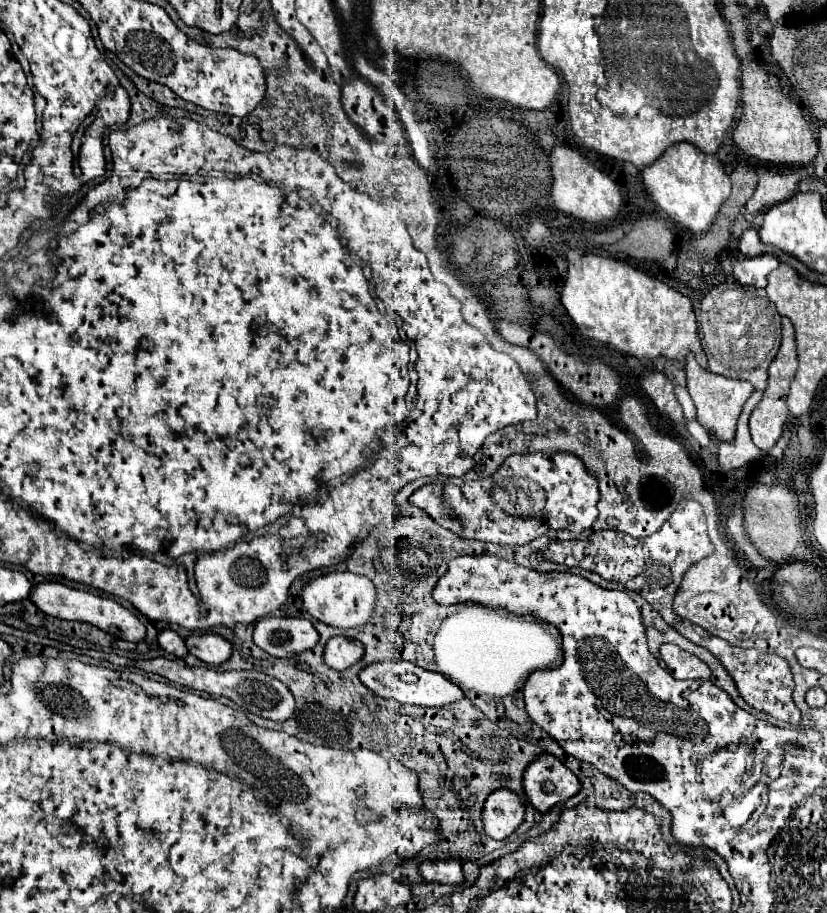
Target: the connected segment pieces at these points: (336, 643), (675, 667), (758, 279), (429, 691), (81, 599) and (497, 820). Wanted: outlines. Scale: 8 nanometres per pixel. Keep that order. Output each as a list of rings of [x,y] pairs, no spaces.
[[[336,636],[330,638],[324,648],[324,662],[334,670],[346,670],[362,660],[362,644],[358,640]]]
[[[662,644],[660,656],[668,666],[668,672],[678,680],[708,680],[711,670],[694,654],[680,650],[676,644]]]
[[[760,254],[756,258],[742,258],[734,262],[734,278],[740,284],[766,288],[768,274],[780,264],[776,254]]]
[[[388,660],[388,662],[376,662],[370,664],[368,668],[364,668],[360,672],[360,680],[366,688],[370,688],[374,694],[384,696],[384,698],[394,698],[402,704],[416,704],[416,706],[446,706],[452,704],[456,700],[466,698],[464,692],[452,684],[450,680],[446,680],[442,674],[436,672],[428,672],[416,664],[410,662],[402,662],[402,660]]]
[[[44,582],[38,584],[36,588],[32,588],[32,598],[30,598],[44,614],[54,616],[54,618],[62,618],[62,620],[78,620],[78,622],[88,622],[104,632],[110,632],[116,638],[128,640],[128,642],[142,642],[146,638],[146,628],[144,624],[126,608],[122,608],[118,602],[114,602],[112,598],[102,598],[102,596],[94,596],[90,592],[84,590],[74,590],[68,588],[64,584],[58,582]]]
[[[508,788],[492,792],[484,802],[484,830],[494,840],[506,840],[524,822],[526,808],[518,794]]]

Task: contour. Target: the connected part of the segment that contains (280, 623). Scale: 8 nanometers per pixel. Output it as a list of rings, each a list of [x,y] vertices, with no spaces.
[[[262,618],[254,628],[254,642],[276,658],[292,658],[318,644],[318,632],[304,618]]]

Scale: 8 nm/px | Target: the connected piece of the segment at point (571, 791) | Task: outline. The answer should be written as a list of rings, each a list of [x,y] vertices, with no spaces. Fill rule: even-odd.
[[[544,754],[524,772],[524,790],[536,810],[548,812],[552,806],[576,796],[580,792],[580,780],[562,760],[552,754]],[[546,782],[554,784],[552,792],[544,792]]]

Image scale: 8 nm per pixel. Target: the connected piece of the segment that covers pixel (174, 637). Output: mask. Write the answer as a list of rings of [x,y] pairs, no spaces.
[[[164,630],[164,632],[160,632],[160,634],[158,634],[158,644],[160,644],[160,648],[164,648],[166,652],[170,652],[170,654],[174,654],[174,656],[178,656],[178,658],[184,658],[184,656],[188,654],[184,640],[182,640],[174,630]]]

